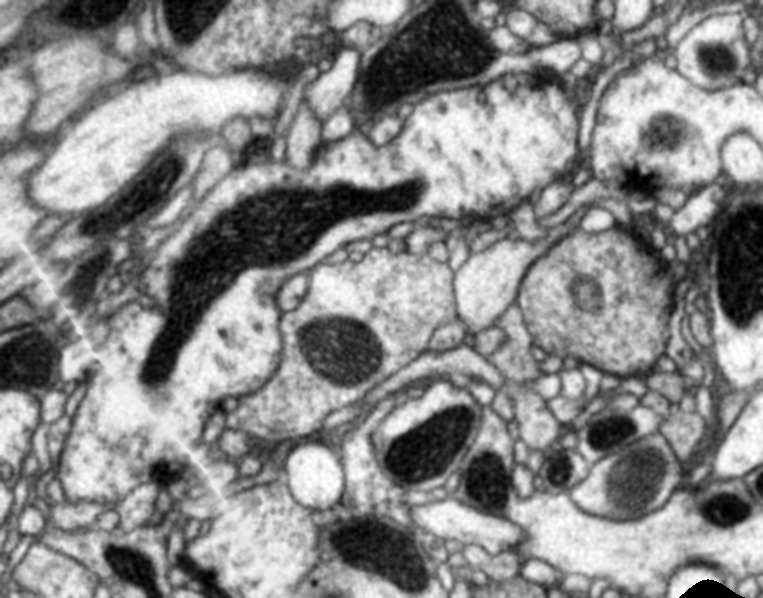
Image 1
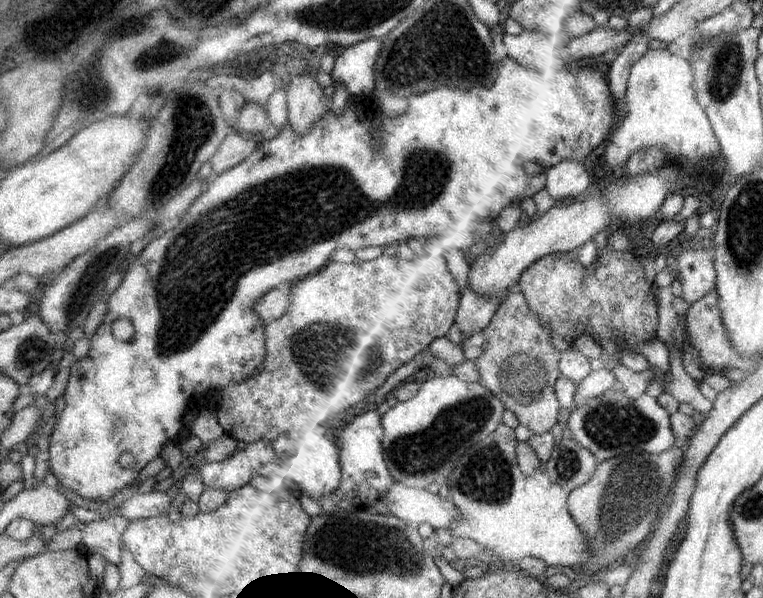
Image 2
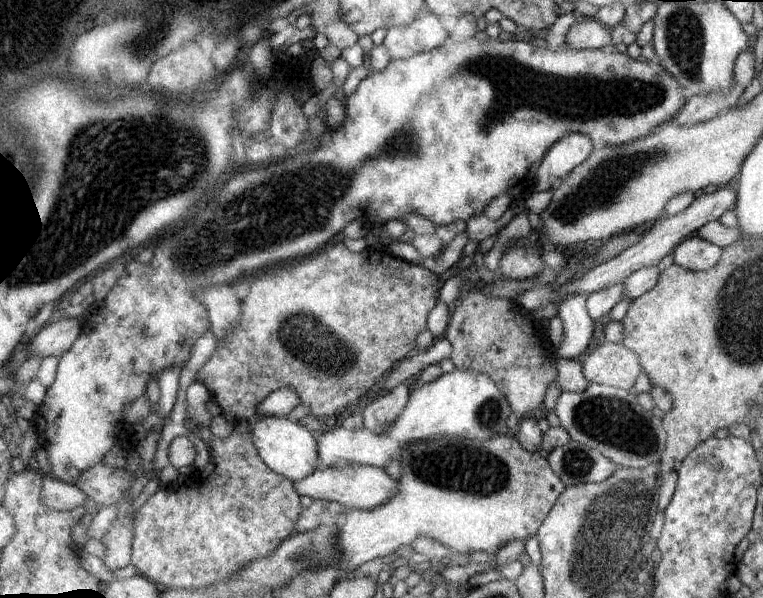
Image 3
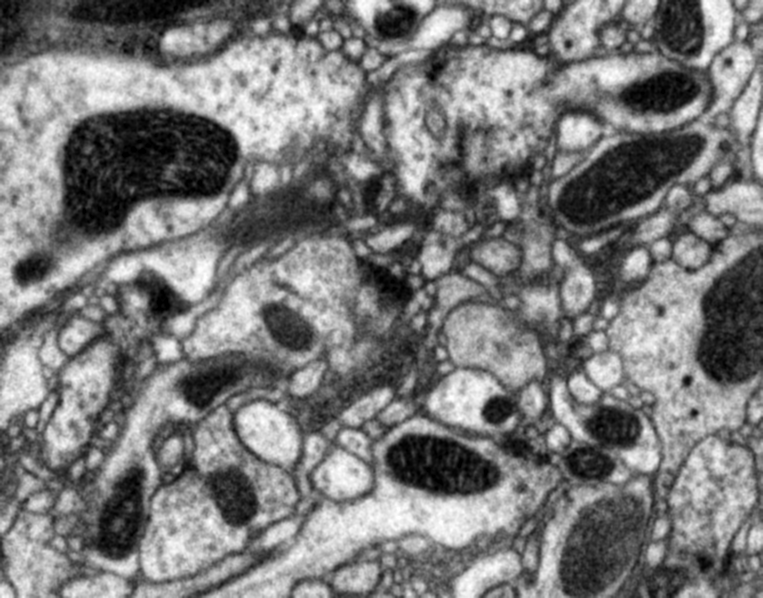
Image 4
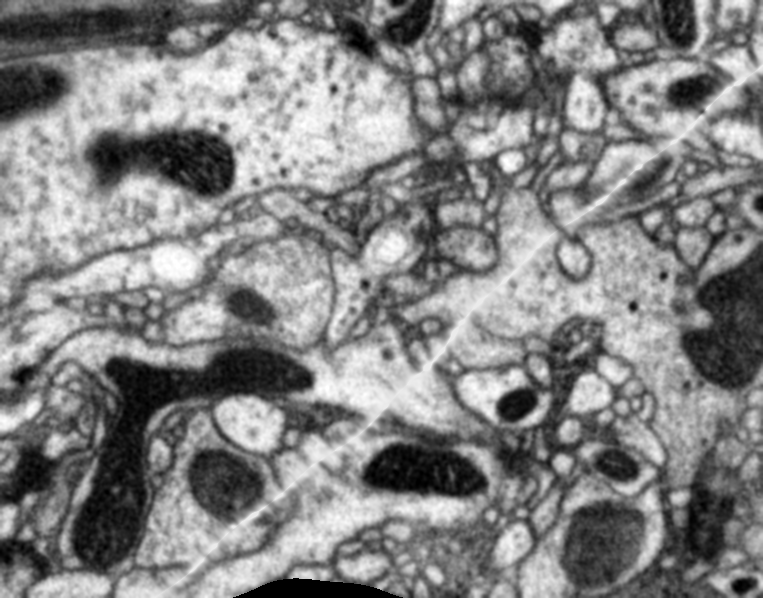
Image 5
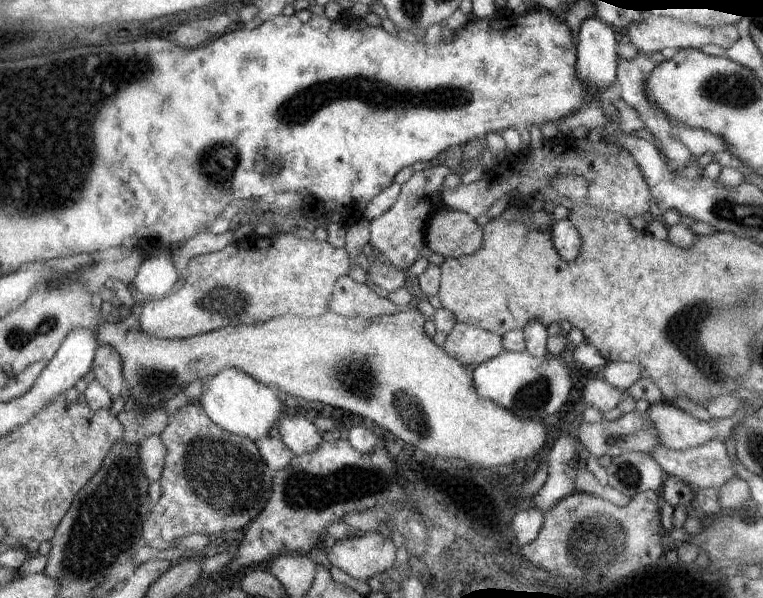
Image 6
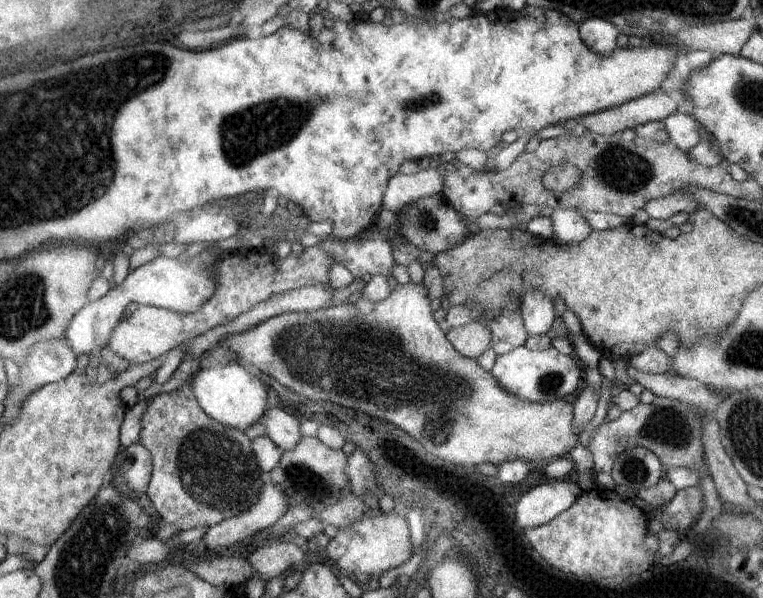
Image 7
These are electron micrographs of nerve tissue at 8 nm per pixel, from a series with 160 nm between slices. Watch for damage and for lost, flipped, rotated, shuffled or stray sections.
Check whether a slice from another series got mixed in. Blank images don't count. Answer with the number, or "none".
none

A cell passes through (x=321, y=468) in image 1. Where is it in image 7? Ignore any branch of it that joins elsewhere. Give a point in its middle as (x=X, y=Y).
(x=235, y=398)

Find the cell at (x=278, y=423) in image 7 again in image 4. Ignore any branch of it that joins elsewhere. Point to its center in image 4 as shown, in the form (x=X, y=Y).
(x=343, y=476)

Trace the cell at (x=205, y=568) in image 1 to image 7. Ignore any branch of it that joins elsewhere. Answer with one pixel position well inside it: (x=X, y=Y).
(x=205, y=473)

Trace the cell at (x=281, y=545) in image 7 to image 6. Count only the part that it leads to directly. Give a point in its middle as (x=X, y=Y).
(x=298, y=573)

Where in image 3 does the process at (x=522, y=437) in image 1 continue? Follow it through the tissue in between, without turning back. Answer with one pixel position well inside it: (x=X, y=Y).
(x=490, y=336)

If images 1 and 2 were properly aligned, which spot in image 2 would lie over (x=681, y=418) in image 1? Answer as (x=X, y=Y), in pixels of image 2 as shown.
(x=687, y=417)

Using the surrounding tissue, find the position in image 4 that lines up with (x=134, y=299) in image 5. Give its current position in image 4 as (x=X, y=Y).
(x=138, y=296)

